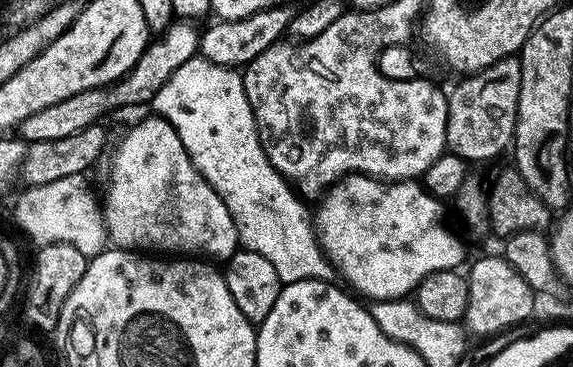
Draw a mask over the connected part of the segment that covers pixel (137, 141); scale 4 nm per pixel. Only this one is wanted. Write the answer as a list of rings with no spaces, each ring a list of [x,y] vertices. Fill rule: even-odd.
[[[166,117],[152,118],[141,120],[119,143],[119,152],[111,167],[111,188],[107,191],[107,199],[105,195],[105,218],[110,242],[125,251],[230,260],[240,246],[234,217],[229,213],[225,201],[194,167],[177,129]]]

